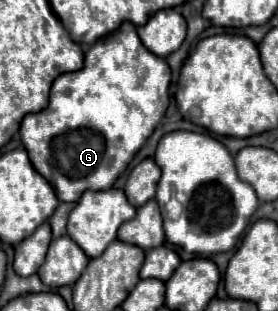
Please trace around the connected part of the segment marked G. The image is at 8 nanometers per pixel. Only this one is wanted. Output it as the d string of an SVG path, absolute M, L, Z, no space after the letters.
M128 21L88 49L86 63L80 71L64 73L54 81L48 107L24 117L20 137L34 169L46 177L60 201L76 203L84 191L106 191L114 185L166 113L168 85L168 63L162 57L154 57L154 53L142 45L136 27Z

